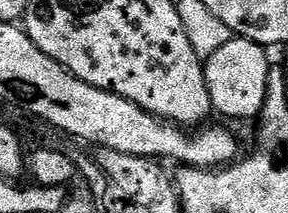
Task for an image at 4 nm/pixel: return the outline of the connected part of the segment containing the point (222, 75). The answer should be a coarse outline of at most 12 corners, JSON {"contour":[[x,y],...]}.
{"contour":[[233,37],[204,63],[212,110],[252,119],[269,52]]}

